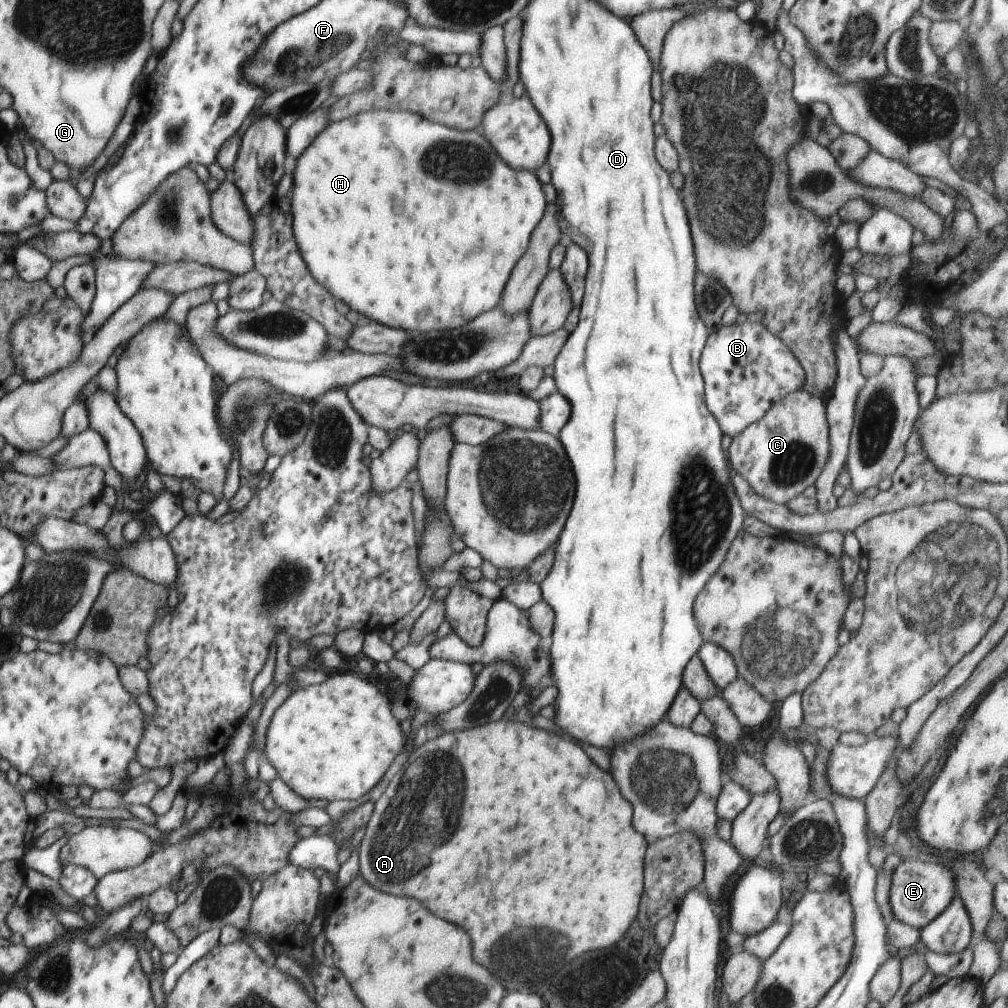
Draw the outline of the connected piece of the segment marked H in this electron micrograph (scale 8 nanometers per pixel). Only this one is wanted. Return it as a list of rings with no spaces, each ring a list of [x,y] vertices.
[[[390,109],[362,112],[361,115],[330,122],[297,158],[290,194],[294,238],[312,276],[336,300],[340,298],[346,302],[350,309],[383,325],[409,332],[418,330],[419,333],[461,327],[500,304],[511,272],[526,252],[532,231],[540,222],[547,205],[536,174],[508,166],[483,134],[474,130],[451,129],[410,111]]]

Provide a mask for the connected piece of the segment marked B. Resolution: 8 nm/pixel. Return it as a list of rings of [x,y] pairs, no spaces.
[[[745,321],[731,326],[718,326],[710,330],[702,349],[699,369],[704,381],[705,403],[718,421],[723,434],[735,437],[750,424],[758,422],[774,403],[796,392],[805,383],[805,370],[788,344],[770,332],[765,322]]]

